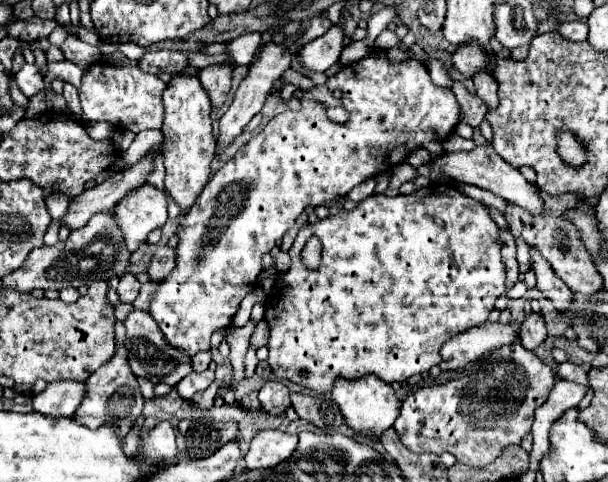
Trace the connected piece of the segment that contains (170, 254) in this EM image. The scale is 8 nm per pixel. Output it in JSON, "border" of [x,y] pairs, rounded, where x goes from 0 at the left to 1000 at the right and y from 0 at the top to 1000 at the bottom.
{"border":[[[263,508],[263,512],[257,517],[257,525],[250,529],[250,537],[247,537],[247,554],[243,554],[243,575],[247,575],[247,583],[253,583],[253,587],[266,583],[266,579],[283,562],[286,541],[289,541],[286,517],[276,512],[276,508]]]}

